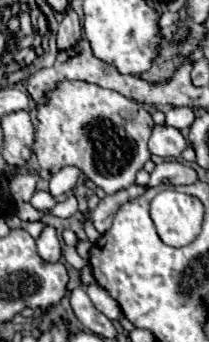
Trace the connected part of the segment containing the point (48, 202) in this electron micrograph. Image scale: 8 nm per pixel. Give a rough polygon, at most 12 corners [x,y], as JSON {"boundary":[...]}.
{"boundary":[[35,191],[30,203],[36,209],[50,209],[56,200],[49,192]]}

